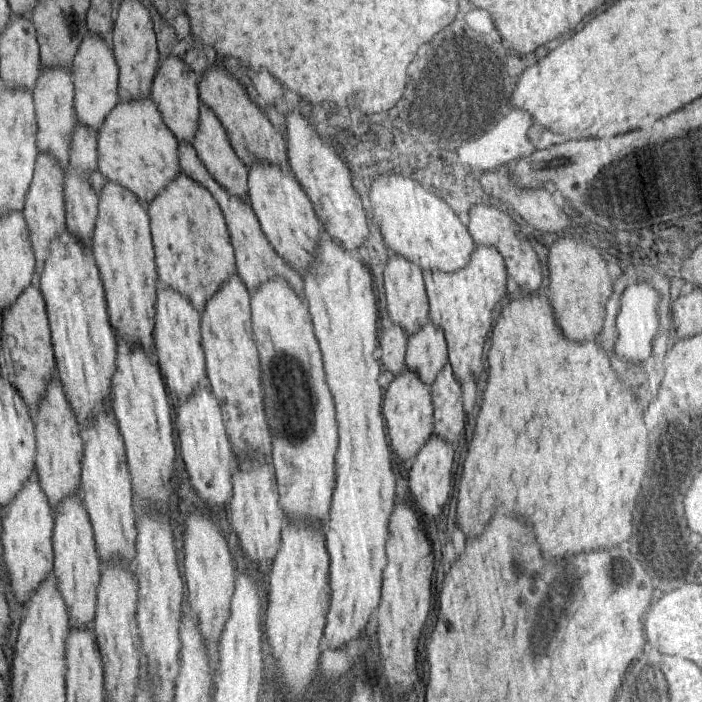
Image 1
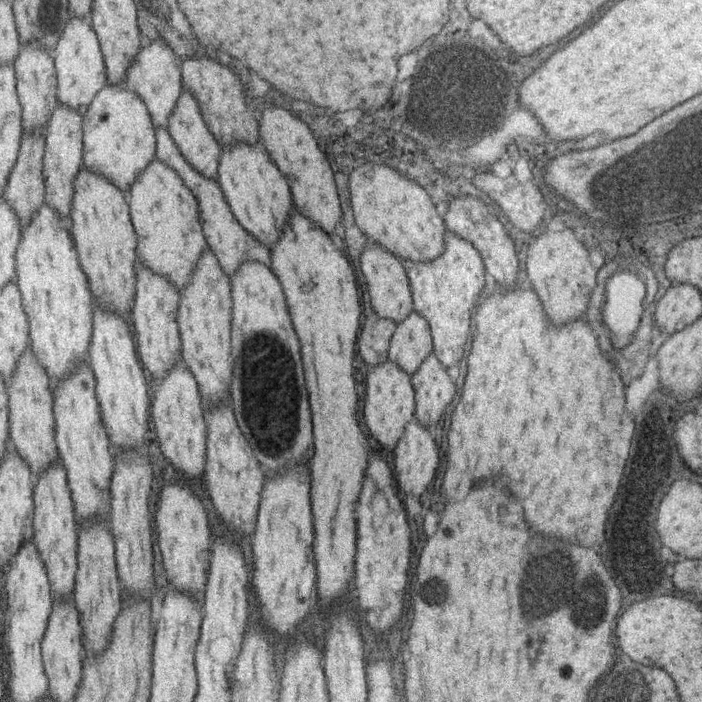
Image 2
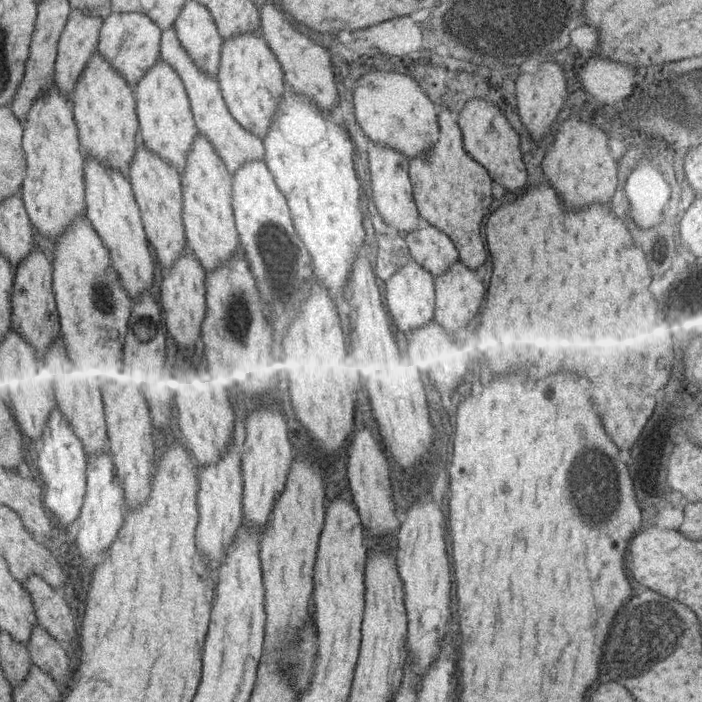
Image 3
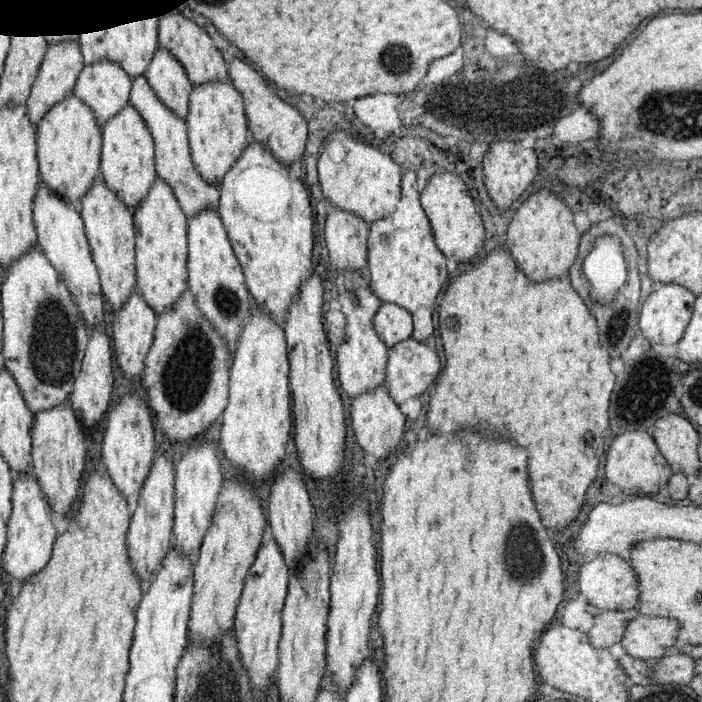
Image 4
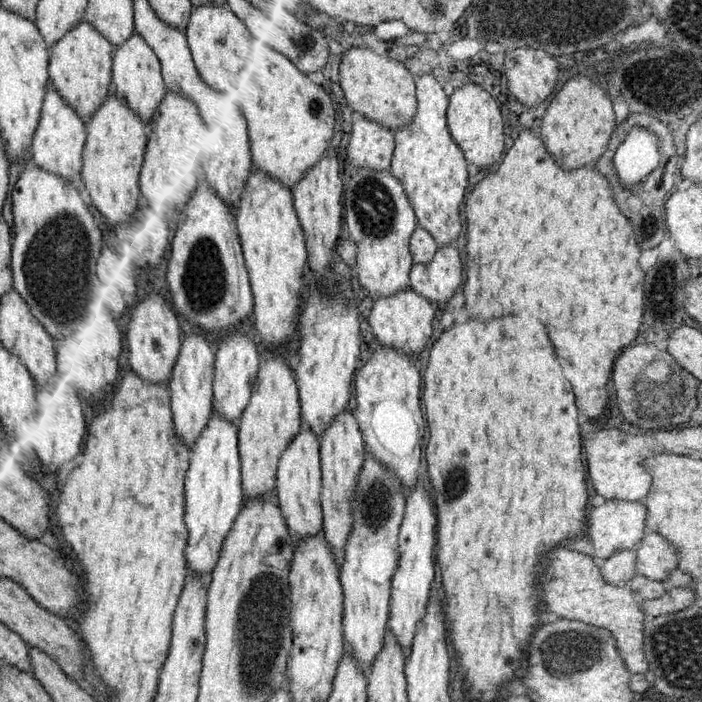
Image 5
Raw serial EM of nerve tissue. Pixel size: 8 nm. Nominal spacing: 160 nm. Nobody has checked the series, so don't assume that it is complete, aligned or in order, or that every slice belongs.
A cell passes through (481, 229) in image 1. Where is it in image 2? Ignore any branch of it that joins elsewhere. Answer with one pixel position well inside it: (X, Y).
(466, 218)

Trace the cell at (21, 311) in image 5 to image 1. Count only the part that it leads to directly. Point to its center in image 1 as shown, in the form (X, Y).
(76, 565)

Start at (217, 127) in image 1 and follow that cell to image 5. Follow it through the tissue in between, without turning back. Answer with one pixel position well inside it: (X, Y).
(167, 0)

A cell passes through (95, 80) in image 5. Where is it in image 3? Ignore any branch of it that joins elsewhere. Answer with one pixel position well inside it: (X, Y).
(105, 115)

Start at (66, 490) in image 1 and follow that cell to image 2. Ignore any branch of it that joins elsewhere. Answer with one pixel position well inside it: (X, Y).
(32, 430)

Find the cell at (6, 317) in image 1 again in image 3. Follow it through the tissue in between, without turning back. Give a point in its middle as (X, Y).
(11, 234)

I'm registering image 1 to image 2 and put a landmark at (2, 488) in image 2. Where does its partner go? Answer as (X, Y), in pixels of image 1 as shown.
(22, 480)

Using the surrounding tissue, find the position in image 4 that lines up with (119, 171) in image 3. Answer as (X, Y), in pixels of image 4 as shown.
(80, 235)

